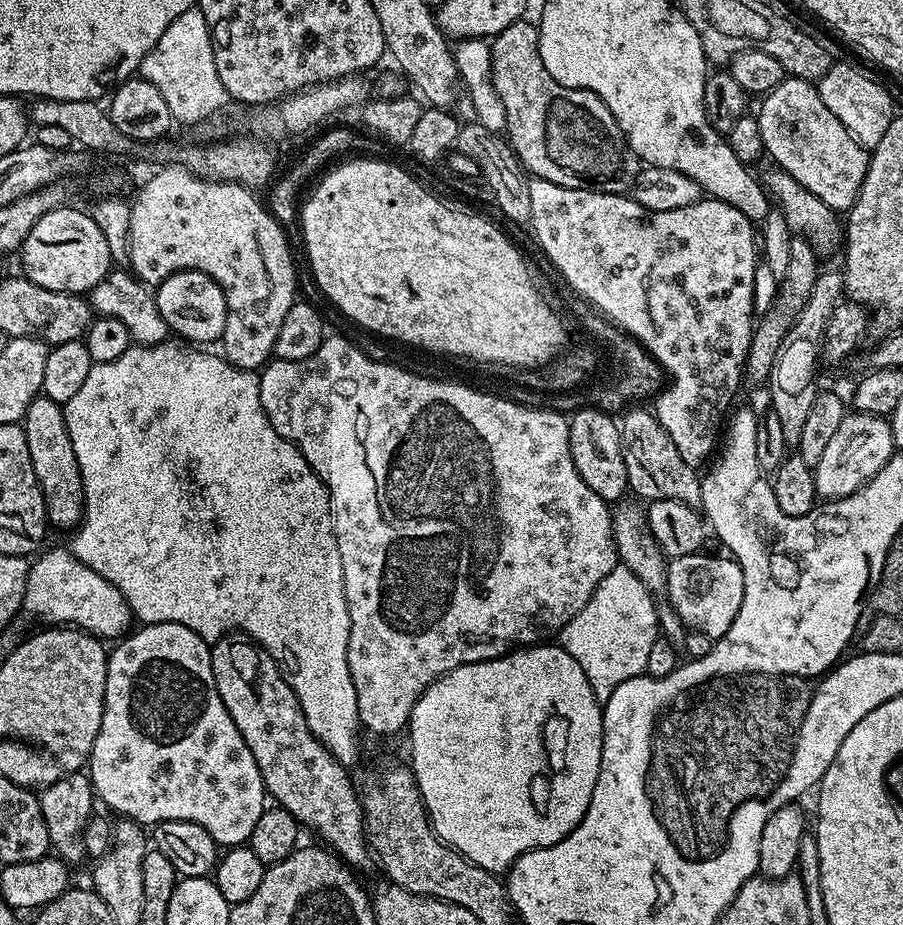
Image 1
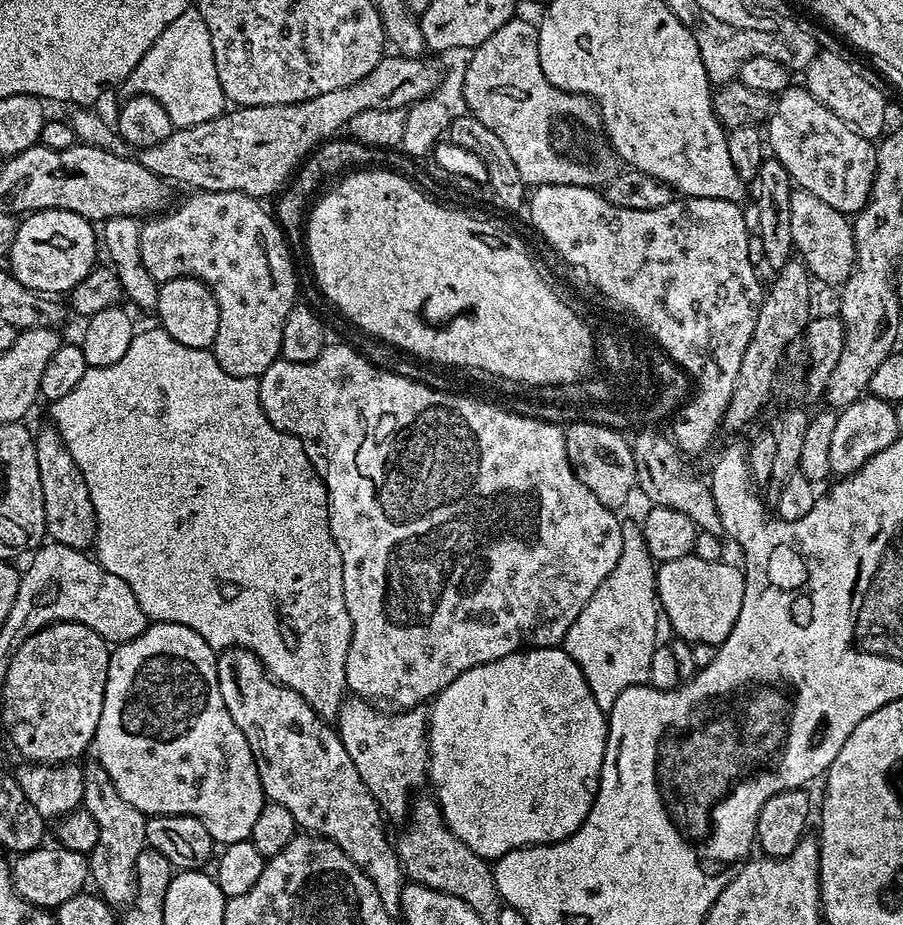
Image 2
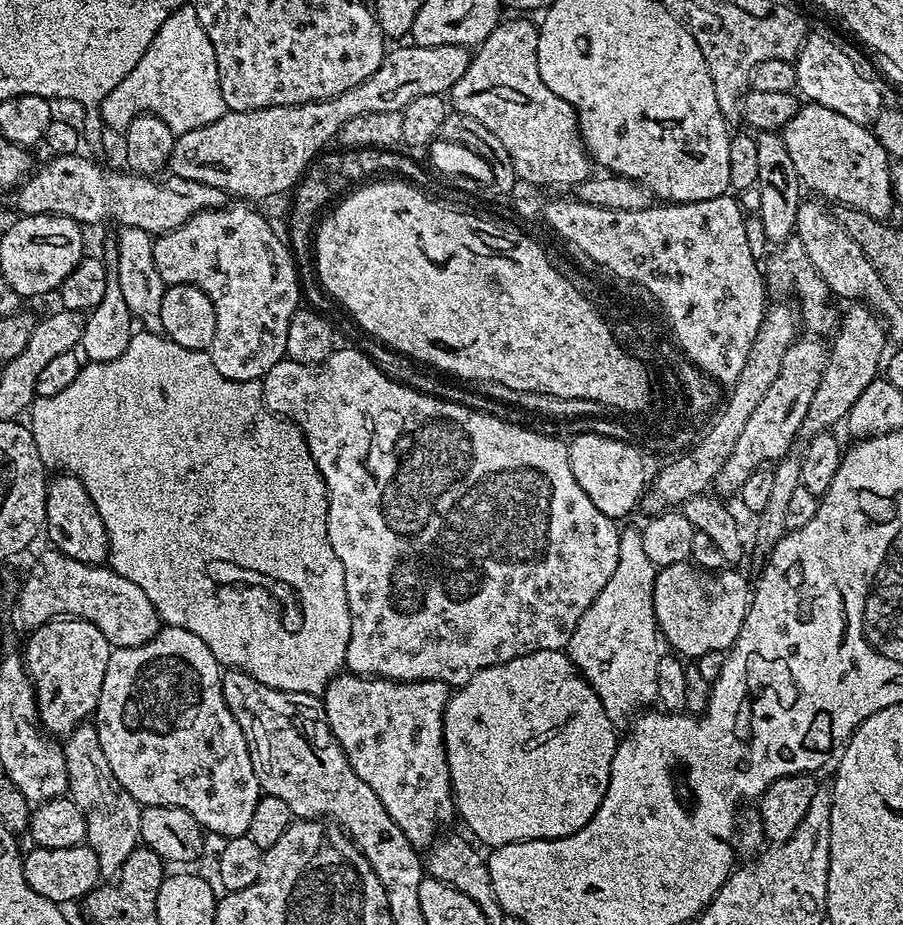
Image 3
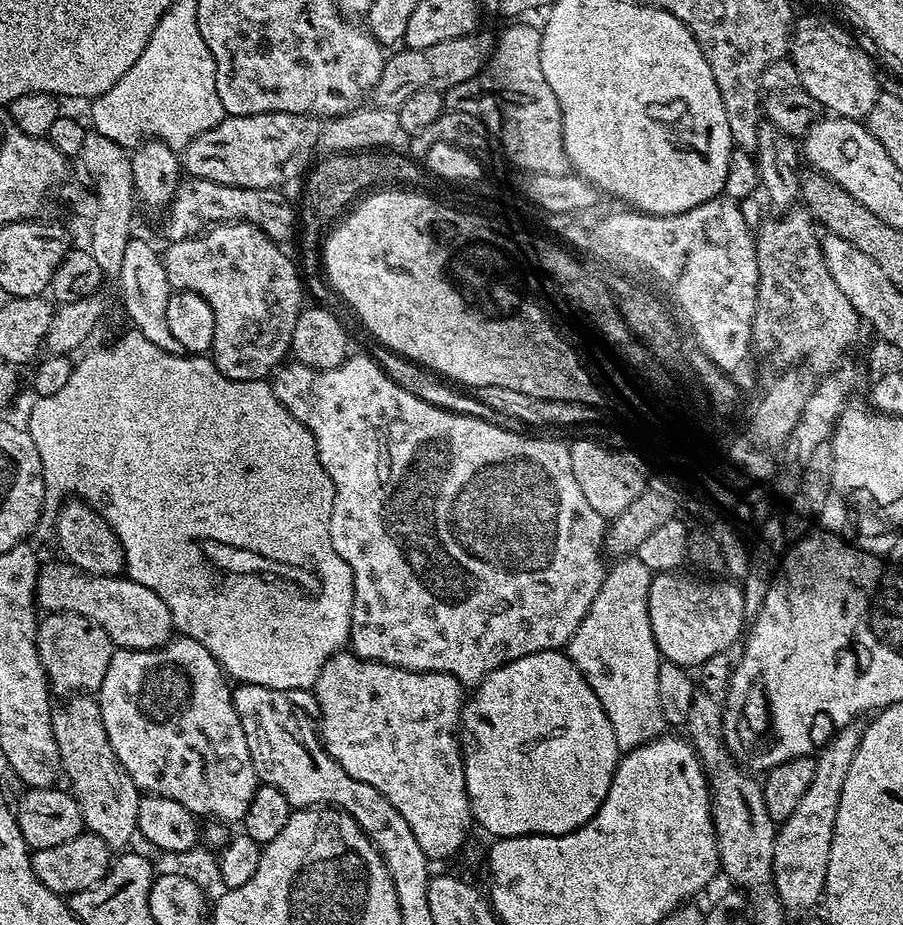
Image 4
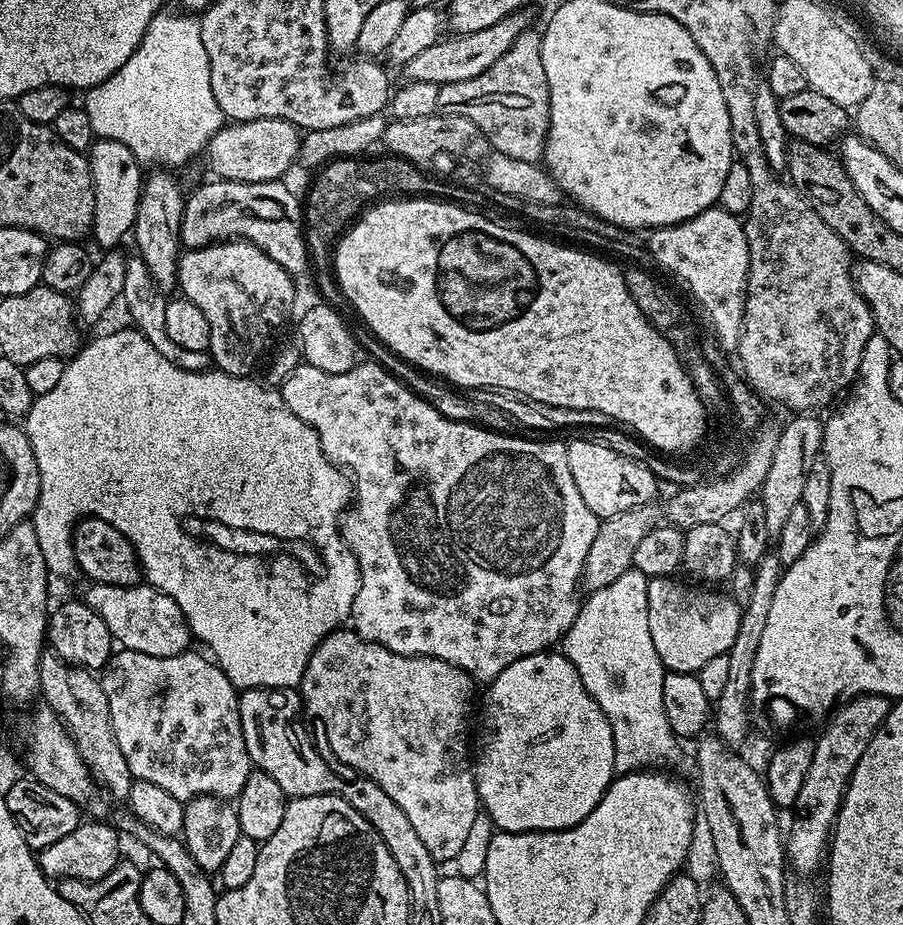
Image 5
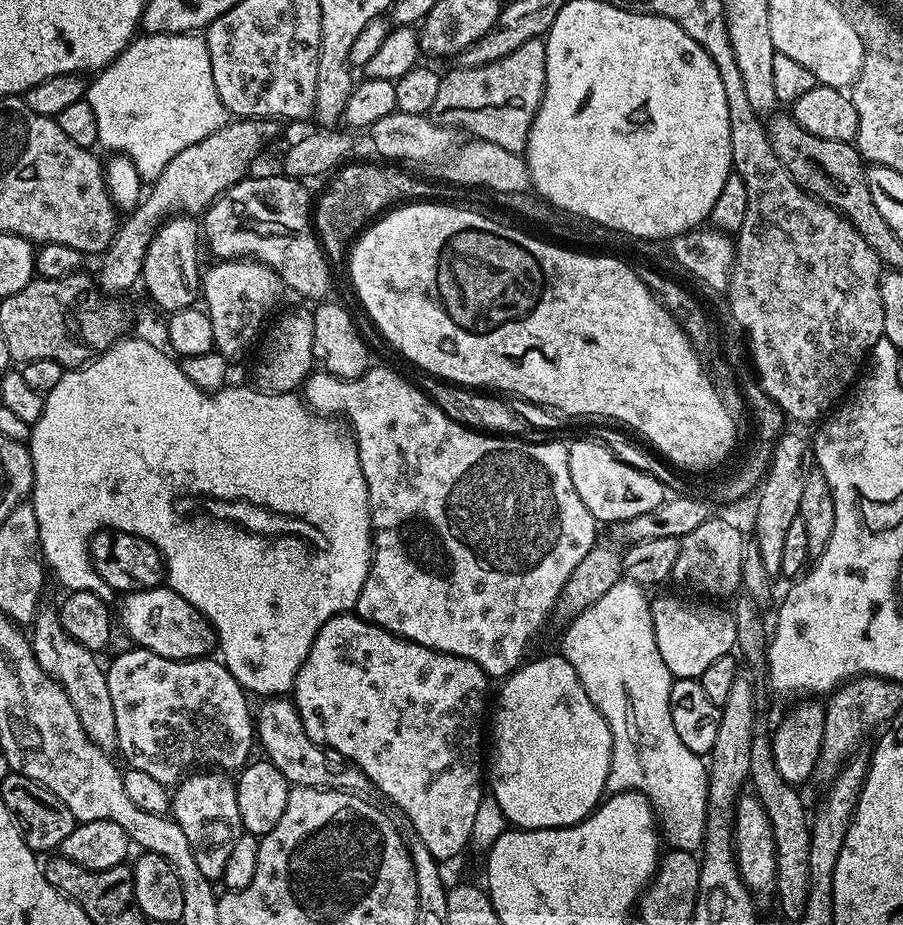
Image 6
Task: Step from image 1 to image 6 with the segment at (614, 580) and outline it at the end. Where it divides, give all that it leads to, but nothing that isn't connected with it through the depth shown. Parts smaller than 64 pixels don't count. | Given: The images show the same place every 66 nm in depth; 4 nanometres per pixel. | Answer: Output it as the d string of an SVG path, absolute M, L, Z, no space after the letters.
M622 578L594 602L582 614L578 614L571 624L563 629L564 648L562 655L578 674L590 702L606 718L612 735L612 761L608 775L609 793L641 792L656 813L662 825L662 836L673 849L692 852L704 843L704 823L708 813L708 769L705 761L687 748L674 731L670 719L670 686L673 682L672 671L662 662L658 654L658 642L654 642L654 622L652 605L645 585Z

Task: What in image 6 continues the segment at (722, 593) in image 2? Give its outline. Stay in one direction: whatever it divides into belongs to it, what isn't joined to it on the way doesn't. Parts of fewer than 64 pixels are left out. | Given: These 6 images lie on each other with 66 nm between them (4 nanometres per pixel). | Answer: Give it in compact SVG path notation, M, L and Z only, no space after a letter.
M676 596L651 597L652 621L654 622L654 642L658 642L658 654L662 654L662 662L672 671L678 680L695 680L710 667L718 658L729 655L737 647L738 621L731 611L719 608L716 602L701 602L696 600L679 600Z

